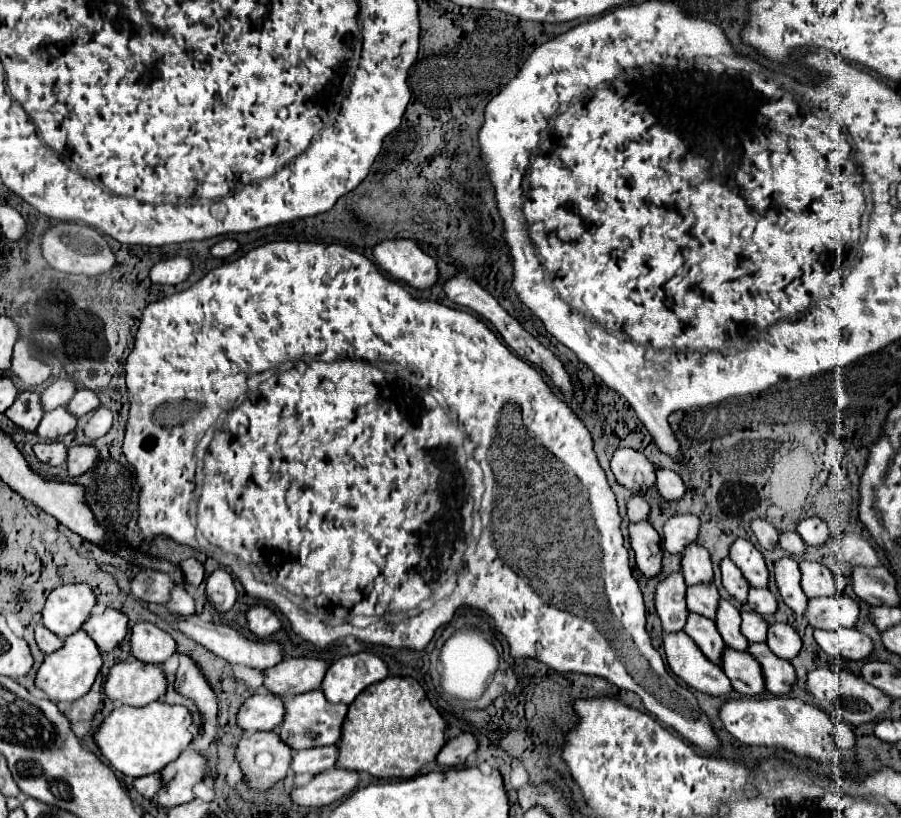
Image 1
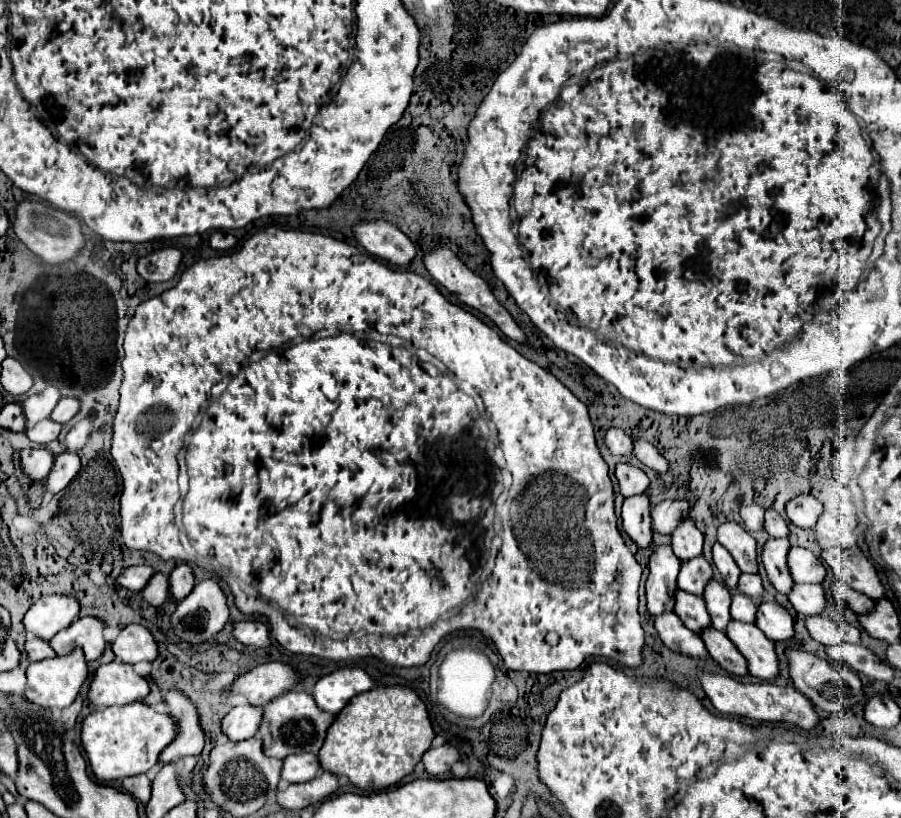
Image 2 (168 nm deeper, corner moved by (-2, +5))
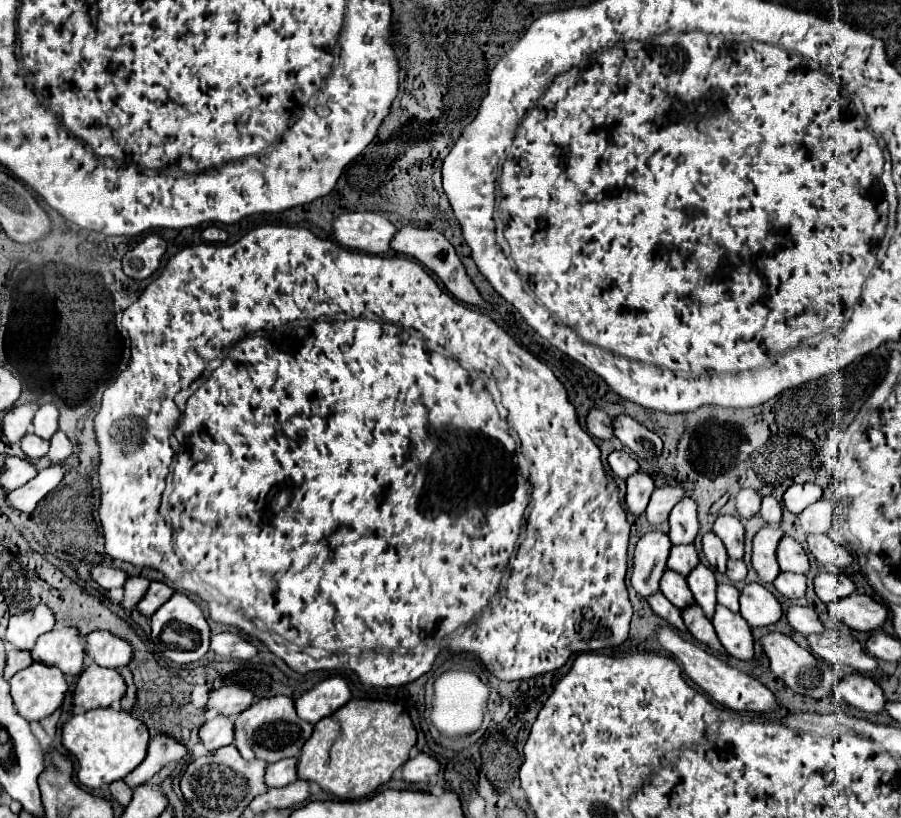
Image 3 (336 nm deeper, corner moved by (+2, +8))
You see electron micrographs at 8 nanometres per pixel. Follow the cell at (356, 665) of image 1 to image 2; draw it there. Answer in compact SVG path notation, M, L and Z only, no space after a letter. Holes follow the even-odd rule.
M337 668L317 680L313 698L321 710L337 714L353 696L371 688L373 678L363 668Z

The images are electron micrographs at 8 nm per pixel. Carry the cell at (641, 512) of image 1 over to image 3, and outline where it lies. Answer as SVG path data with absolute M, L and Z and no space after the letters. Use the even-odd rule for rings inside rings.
M611 451L607 461L609 461L609 467L613 469L613 473L617 477L621 477L621 479L627 479L635 471L639 471L637 461L629 453L625 453L625 451Z

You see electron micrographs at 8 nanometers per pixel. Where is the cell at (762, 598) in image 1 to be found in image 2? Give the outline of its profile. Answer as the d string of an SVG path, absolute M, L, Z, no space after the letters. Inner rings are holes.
M741 574L739 578L739 590L751 598L757 598L757 596L763 596L765 588L763 588L763 582L757 574Z

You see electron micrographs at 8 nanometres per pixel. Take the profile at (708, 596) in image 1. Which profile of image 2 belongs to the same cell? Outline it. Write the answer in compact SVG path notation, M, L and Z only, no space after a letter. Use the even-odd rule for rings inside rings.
M697 556L689 562L683 562L677 584L681 590L685 590L689 594L703 596L703 590L711 578L713 578L711 564L703 556Z

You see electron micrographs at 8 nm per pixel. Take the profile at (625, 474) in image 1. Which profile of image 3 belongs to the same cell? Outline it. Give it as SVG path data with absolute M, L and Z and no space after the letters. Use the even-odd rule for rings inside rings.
M591 409L587 413L585 425L587 425L589 433L595 435L595 437L599 437L599 439L611 439L613 437L611 417L605 411L601 411L601 409Z

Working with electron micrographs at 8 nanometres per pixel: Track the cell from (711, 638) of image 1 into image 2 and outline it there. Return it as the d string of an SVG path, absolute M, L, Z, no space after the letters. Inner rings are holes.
M677 590L675 592L675 614L695 634L701 634L703 628L711 626L711 618L707 614L707 608L705 608L703 598L697 598L697 596L687 594L683 590Z

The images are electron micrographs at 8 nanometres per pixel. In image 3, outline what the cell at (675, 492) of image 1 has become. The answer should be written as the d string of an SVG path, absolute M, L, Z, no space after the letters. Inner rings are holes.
M617 415L613 419L613 433L641 459L657 457L663 451L663 441L659 439L659 435L649 431L645 425L641 425L629 415Z

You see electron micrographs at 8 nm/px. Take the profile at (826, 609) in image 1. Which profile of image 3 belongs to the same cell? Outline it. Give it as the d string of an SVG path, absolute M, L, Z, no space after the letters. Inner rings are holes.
M783 573L773 581L775 589L789 597L789 599L799 599L799 597L805 597L805 589L807 589L807 579L805 575L799 575L799 573Z

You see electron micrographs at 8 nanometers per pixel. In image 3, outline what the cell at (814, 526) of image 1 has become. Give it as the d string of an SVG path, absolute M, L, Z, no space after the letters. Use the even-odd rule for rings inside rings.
M797 483L785 491L783 503L791 513L801 513L807 505L821 499L821 493L821 487L815 483Z

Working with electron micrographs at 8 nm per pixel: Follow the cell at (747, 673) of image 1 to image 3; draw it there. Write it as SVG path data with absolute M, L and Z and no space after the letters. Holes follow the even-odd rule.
M695 603L689 605L687 609L683 609L683 611L681 611L681 617L683 617L685 627L689 629L689 633L691 633L697 641L705 643L705 645L711 647L713 651L723 651L723 647L719 645L719 639L717 639L717 635L715 635L715 631L713 631L711 621L703 615L703 611L699 611L699 607L697 607Z

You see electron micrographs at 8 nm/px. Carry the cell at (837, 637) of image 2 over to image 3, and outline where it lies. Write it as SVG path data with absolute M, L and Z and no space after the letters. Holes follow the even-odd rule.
M791 605L787 609L787 621L793 627L793 631L803 633L805 637L811 633L821 633L825 627L819 621L817 613L809 607L801 607L801 605Z

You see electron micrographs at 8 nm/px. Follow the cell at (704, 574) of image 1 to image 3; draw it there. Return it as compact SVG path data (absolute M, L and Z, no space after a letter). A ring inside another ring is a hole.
M683 497L671 511L669 515L669 537L673 545L685 545L693 543L697 531L699 531L699 521L697 521L697 505L691 497Z

